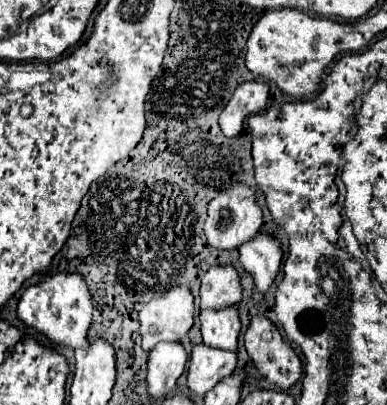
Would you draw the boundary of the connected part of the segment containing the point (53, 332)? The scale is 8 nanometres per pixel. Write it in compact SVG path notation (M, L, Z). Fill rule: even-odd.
M55 274L37 286L29 286L19 304L17 318L47 336L55 346L69 346L73 350L89 346L89 326L91 326L91 294L81 274Z

